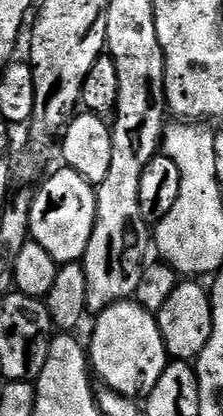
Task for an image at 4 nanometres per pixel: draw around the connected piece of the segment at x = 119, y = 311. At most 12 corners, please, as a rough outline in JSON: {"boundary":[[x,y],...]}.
{"boundary":[[102,306],[87,340],[92,374],[121,395],[148,393],[137,335],[154,312]]}

